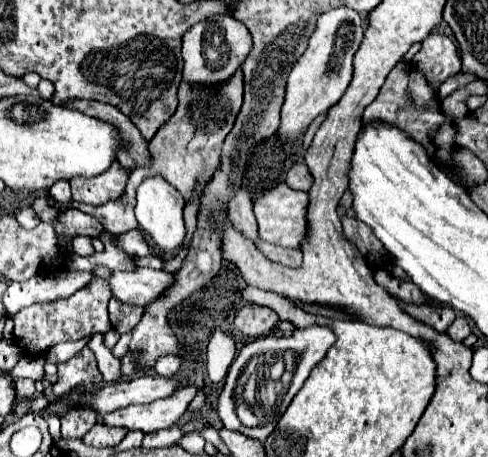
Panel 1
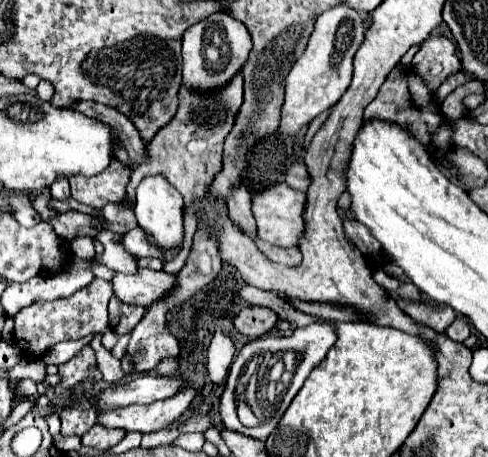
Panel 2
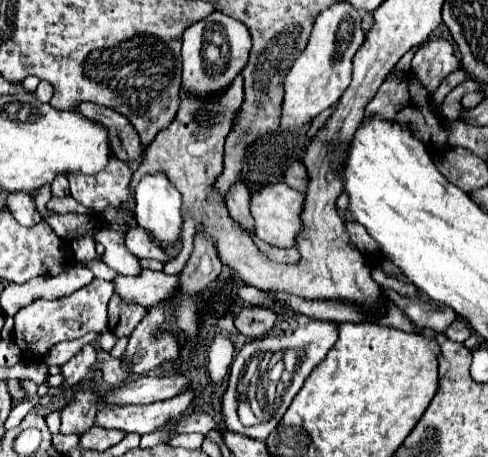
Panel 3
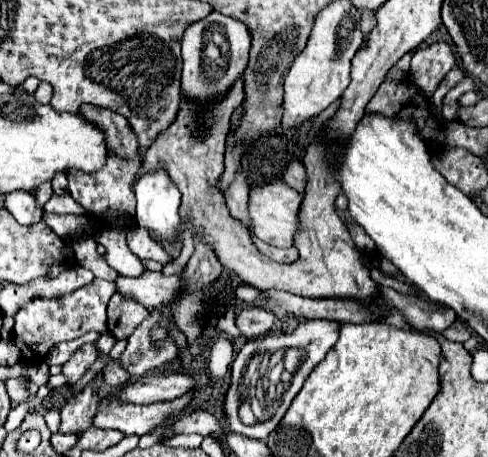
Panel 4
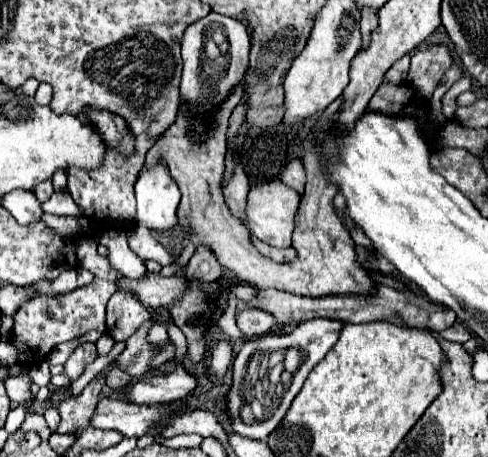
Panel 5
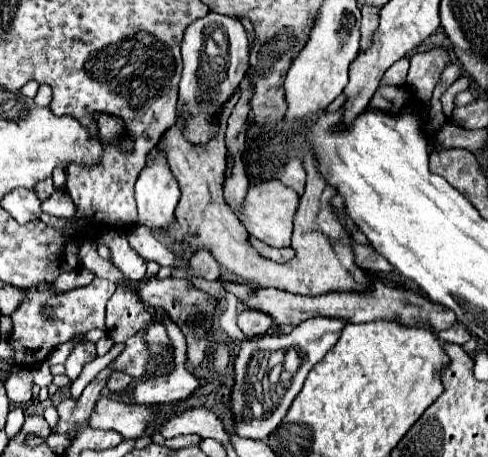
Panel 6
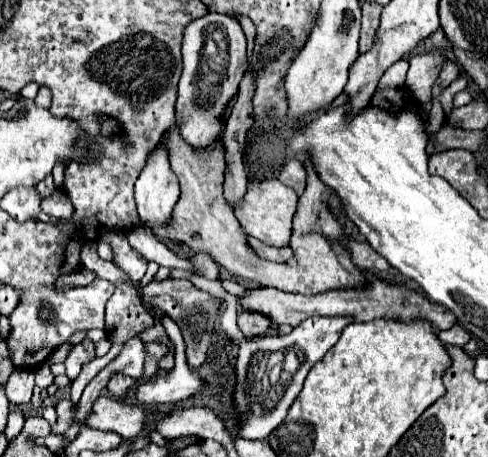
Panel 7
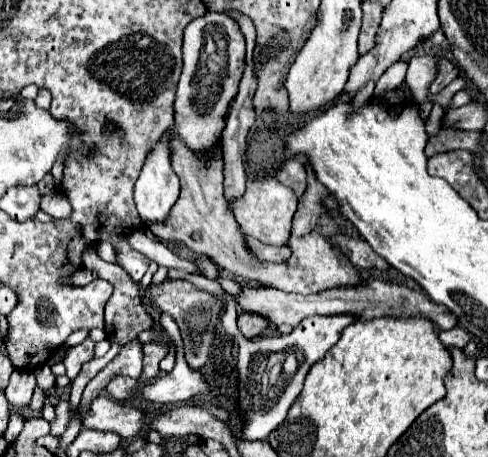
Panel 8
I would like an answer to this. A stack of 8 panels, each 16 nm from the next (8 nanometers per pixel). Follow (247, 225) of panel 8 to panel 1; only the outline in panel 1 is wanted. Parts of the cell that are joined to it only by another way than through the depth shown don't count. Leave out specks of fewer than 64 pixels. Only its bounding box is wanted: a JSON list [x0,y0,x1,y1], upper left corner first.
[254,184,308,248]

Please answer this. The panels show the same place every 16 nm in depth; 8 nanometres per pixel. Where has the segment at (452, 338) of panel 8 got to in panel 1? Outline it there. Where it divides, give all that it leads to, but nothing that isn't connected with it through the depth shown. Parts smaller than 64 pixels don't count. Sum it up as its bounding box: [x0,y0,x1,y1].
[448,314,470,340]

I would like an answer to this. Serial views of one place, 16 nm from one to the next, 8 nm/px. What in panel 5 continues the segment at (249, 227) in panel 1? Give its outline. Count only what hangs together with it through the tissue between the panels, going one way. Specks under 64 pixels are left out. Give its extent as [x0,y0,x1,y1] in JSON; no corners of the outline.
[224,166,248,222]

